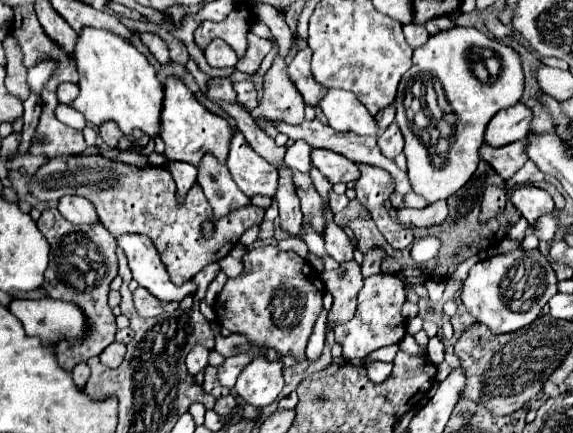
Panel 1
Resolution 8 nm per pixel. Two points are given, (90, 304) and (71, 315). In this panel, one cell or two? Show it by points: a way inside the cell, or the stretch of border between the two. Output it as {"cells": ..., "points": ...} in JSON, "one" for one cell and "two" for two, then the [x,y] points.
{"cells":"two","points":[[48,296],[52,299],[73,303],[80,307],[87,327],[82,340],[69,342],[68,338],[61,338],[56,346]]}

